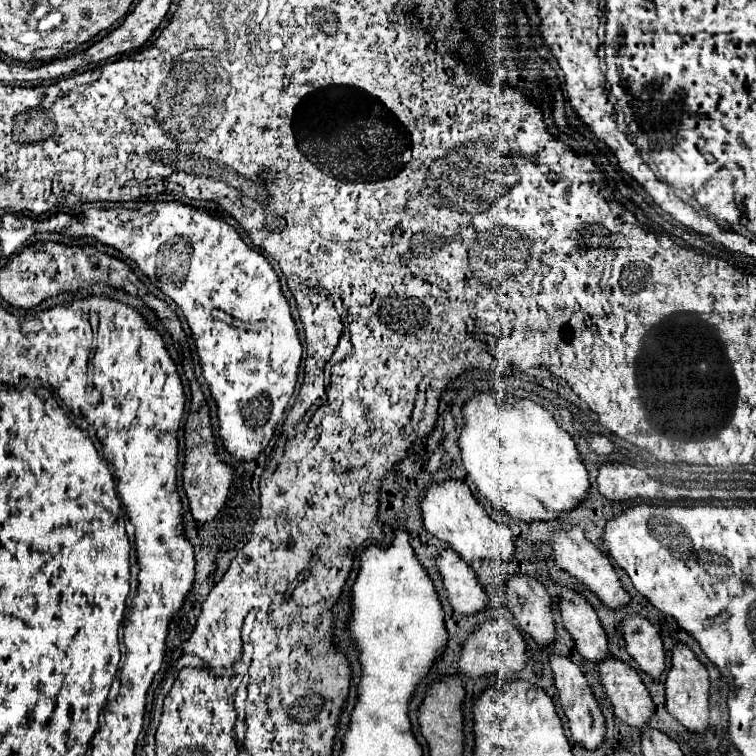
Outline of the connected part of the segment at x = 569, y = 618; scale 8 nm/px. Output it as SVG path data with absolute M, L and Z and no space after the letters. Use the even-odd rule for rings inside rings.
M557 585L559 589L559 613L565 629L573 637L577 651L591 663L599 663L607 657L607 635L599 623L599 617L591 603L567 589L565 585Z

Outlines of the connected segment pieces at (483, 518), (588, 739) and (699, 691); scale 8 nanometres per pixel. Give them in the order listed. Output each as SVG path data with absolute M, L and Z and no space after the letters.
M445 479L439 483L431 483L425 487L421 499L421 519L425 529L435 535L437 539L449 543L451 549L455 549L467 563L473 563L475 559L495 559L499 563L507 563L513 557L515 545L509 537L509 529L503 525L497 525L487 511L479 505L479 501L473 497L469 487L463 481L457 479Z
M549 655L549 665L555 677L555 687L559 693L559 701L563 707L563 713L567 717L569 723L569 731L573 735L573 739L581 745L585 745L587 749L595 749L597 745L601 745L601 741L605 741L605 721L599 709L599 703L593 697L593 691L585 679L585 673L581 671L579 665L575 665L569 657L563 655Z
M675 643L671 651L671 669L665 681L667 693L667 711L689 731L705 731L707 729L707 699L709 699L709 675L705 665L695 657L695 653L685 643Z

